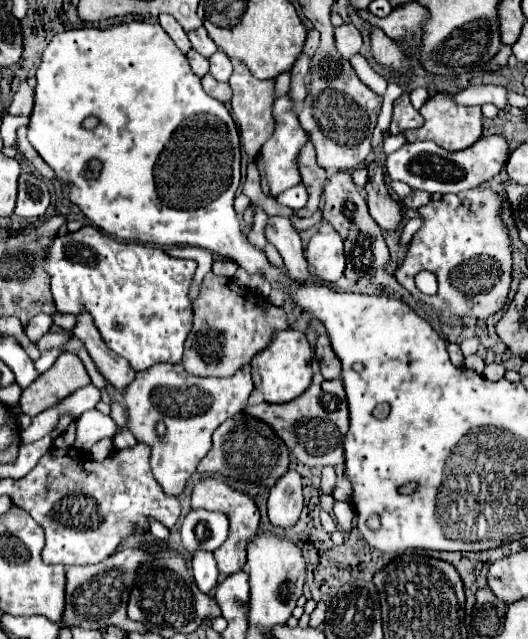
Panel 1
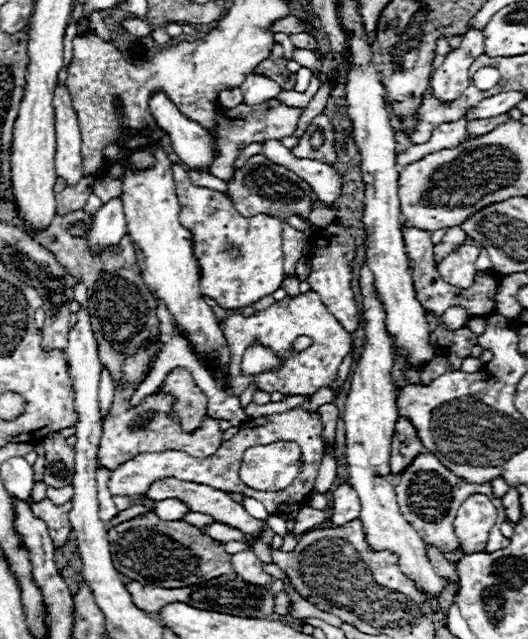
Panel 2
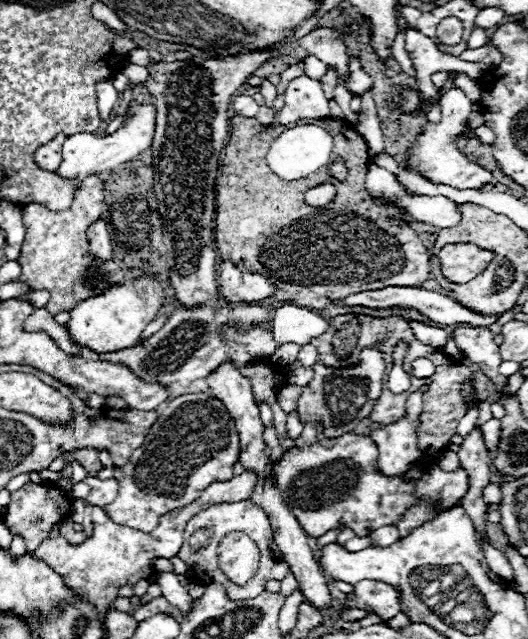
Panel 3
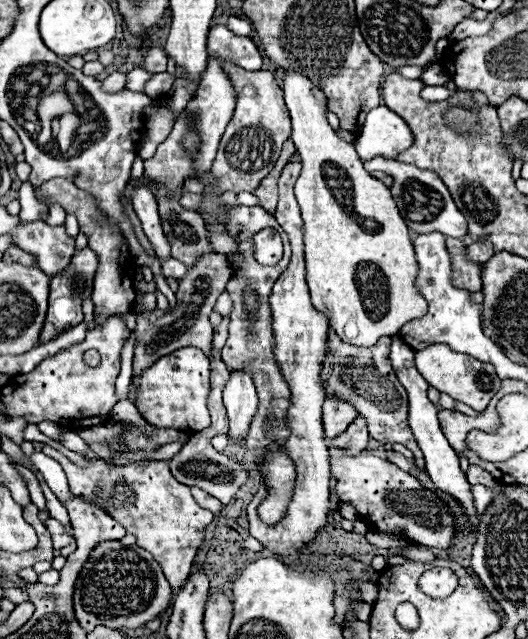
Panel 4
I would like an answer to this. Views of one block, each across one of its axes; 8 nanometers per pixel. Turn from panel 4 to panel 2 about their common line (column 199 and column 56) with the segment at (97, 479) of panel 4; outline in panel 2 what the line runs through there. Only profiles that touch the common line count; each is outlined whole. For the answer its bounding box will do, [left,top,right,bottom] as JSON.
[30,498,72,548]

